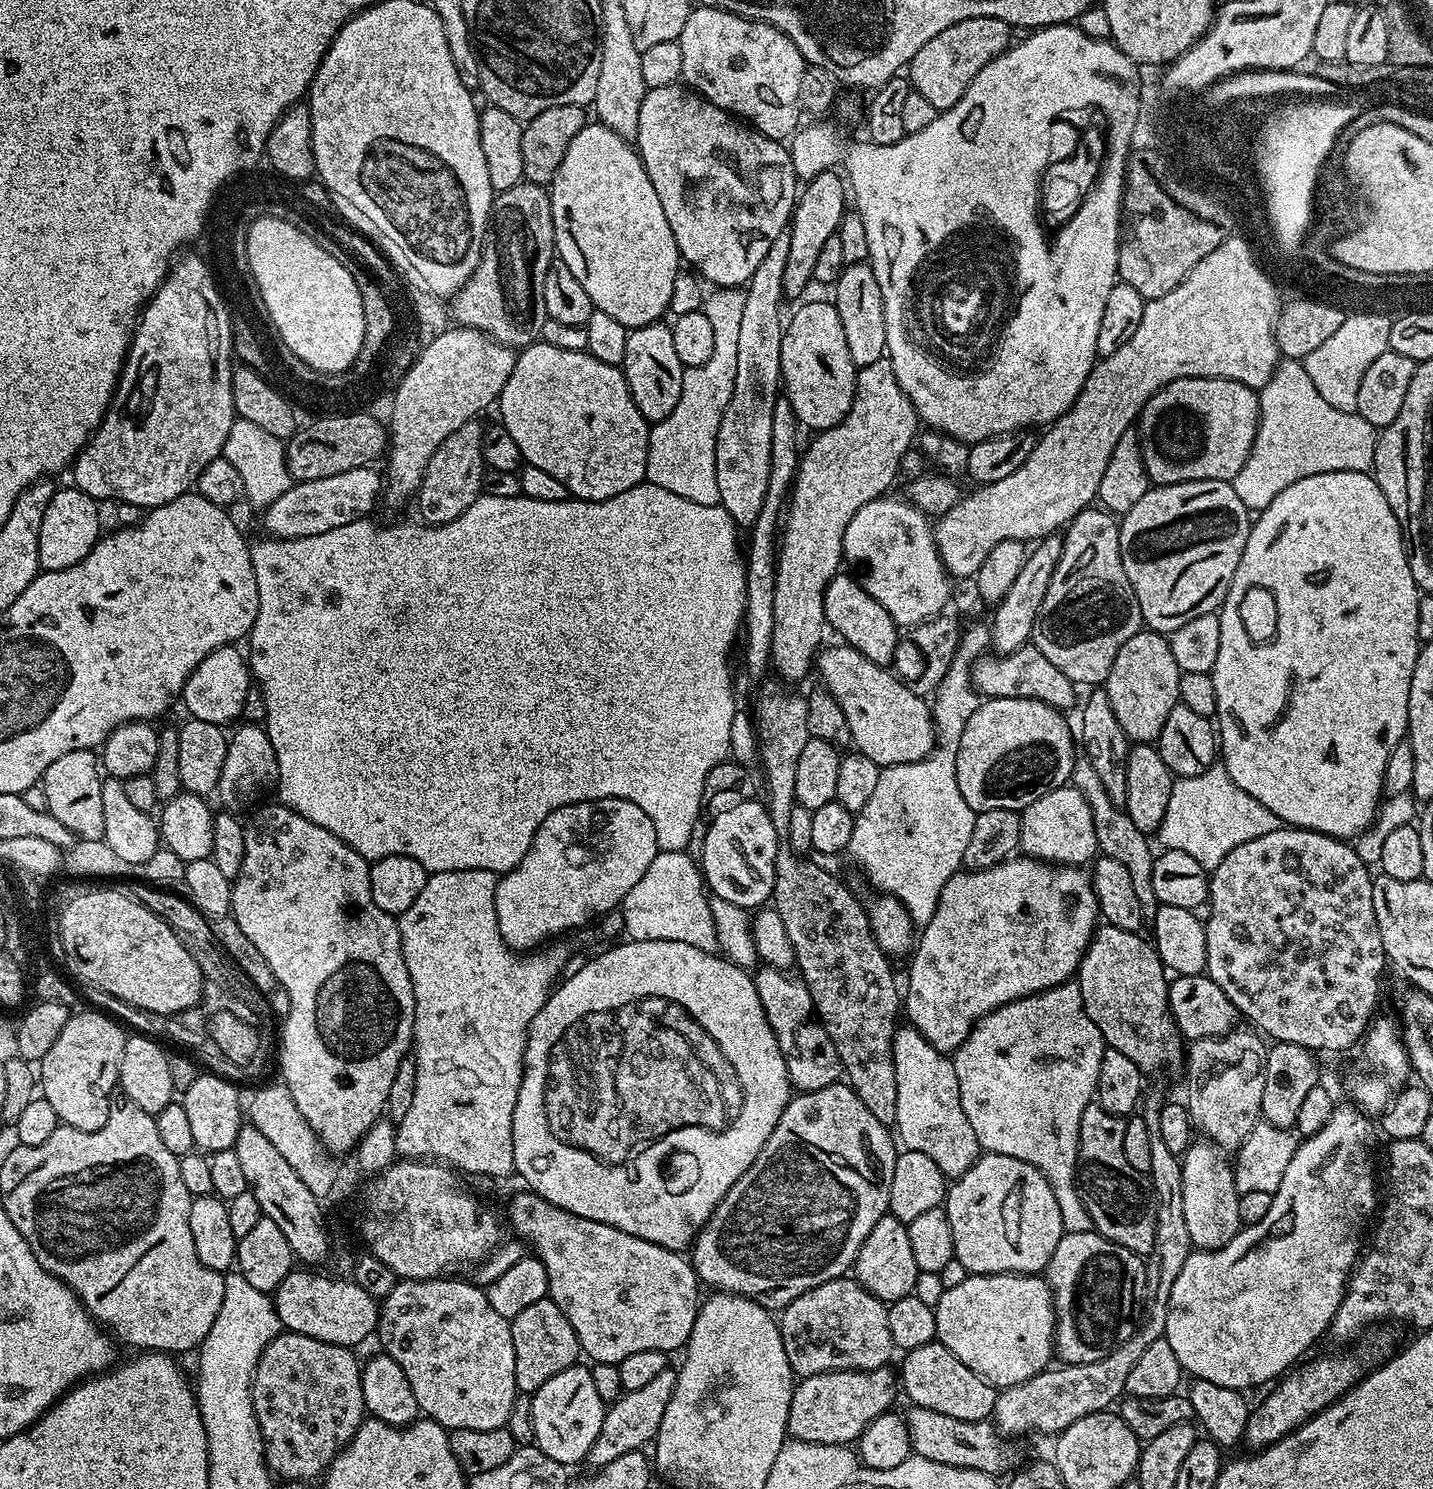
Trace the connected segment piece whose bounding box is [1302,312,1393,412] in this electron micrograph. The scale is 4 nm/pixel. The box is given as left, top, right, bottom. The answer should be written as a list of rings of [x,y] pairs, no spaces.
[[[1354,312],[1345,315],[1338,331],[1331,338],[1326,338],[1322,346],[1310,350],[1310,354],[1304,357],[1302,363],[1306,374],[1310,374],[1310,382],[1314,382],[1314,390],[1318,390],[1318,394],[1322,394],[1322,398],[1326,398],[1326,402],[1330,402],[1334,410],[1355,412],[1362,377],[1382,353],[1389,351],[1392,322],[1393,317],[1382,314]]]

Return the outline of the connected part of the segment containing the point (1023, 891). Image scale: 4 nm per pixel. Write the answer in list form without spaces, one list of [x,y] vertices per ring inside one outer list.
[[[1020,854],[989,868],[957,870],[950,878],[950,882],[942,886],[942,894],[940,901],[936,903],[934,914],[930,922],[923,925],[921,932],[924,933],[921,936],[919,933],[914,944],[914,951],[911,953],[913,956],[912,965],[908,968],[908,992],[906,988],[906,995],[902,1000],[903,1011],[905,1013],[908,1011],[907,1023],[917,1028],[922,1038],[926,1038],[926,1042],[930,1042],[930,1046],[934,1046],[939,1052],[955,1053],[956,1049],[960,1048],[962,1042],[966,1042],[966,1038],[972,1033],[972,1027],[995,1008],[1001,1008],[1010,1002],[1020,1000],[1023,996],[1033,996],[1039,992],[1057,988],[1059,984],[1069,983],[1080,971],[1084,951],[1088,949],[1088,943],[1092,941],[1092,934],[1098,927],[1099,916],[1100,905],[1096,902],[1096,889],[1092,883],[1092,877],[1080,866],[1057,866]]]

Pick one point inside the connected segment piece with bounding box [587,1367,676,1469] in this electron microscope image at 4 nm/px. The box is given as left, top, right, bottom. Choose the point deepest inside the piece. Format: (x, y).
(630, 1423)

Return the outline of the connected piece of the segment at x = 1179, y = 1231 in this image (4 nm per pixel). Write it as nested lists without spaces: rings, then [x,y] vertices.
[[[1151,1092],[1142,1100],[1142,1115],[1146,1130],[1150,1130],[1150,1170],[1146,1175],[1156,1188],[1156,1196],[1160,1201],[1158,1234],[1154,1236],[1154,1250],[1146,1257],[1148,1290],[1142,1323],[1130,1339],[1098,1362],[1062,1364],[1060,1368],[1052,1366],[1022,1384],[1003,1389],[995,1400],[992,1422],[1005,1437],[1030,1432],[1058,1434],[1078,1422],[1078,1418],[1111,1409],[1125,1395],[1126,1378],[1130,1378],[1130,1370],[1134,1370],[1138,1358],[1146,1354],[1146,1346],[1154,1346],[1154,1342],[1164,1339],[1170,1289],[1194,1249],[1186,1226],[1186,1206],[1182,1206],[1182,1160],[1166,1147],[1166,1142],[1162,1142],[1162,1133],[1158,1130],[1158,1114],[1166,1102],[1166,1096],[1160,1092]]]

